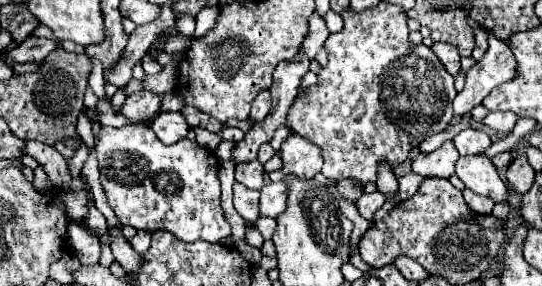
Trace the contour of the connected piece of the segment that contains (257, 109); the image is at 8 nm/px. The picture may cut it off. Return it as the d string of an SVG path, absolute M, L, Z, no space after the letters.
M260 91L260 95L256 95L256 99L254 99L254 103L252 103L252 113L250 113L250 117L252 117L254 121L262 121L262 119L268 115L268 111L270 111L270 101L272 101L270 91Z

